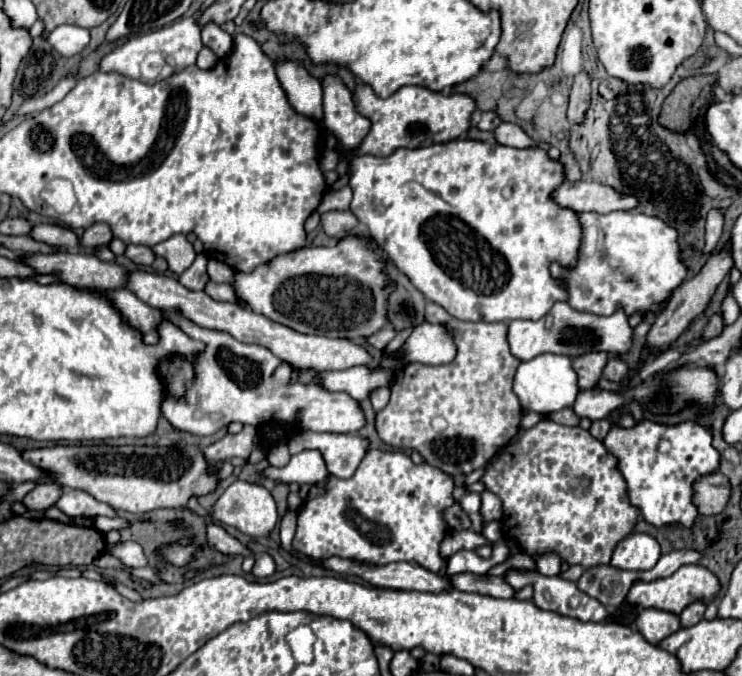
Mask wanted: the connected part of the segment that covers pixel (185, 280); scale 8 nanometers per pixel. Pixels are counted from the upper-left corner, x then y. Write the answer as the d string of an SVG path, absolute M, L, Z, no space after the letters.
M197 254L195 262L179 276L179 282L183 286L187 286L189 290L203 290L207 280L209 280L205 264L207 264L207 256L205 254Z

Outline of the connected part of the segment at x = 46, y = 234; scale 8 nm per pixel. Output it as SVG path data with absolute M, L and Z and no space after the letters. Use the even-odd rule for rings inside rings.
M37 224L33 226L31 238L51 244L51 246L59 246L63 250L73 250L79 246L79 236L65 226L57 226L57 224Z

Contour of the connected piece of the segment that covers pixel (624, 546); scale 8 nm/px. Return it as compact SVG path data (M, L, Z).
M631 534L621 540L611 558L611 566L621 570L649 570L661 556L659 544L649 534Z

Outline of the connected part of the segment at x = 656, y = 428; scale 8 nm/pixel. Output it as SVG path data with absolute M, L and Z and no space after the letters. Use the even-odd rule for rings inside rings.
M645 418L635 422L631 428L613 424L603 438L603 444L619 462L619 472L627 482L629 500L641 512L645 522L655 528L691 528L695 524L699 510L695 510L695 502L691 502L691 482L695 482L695 478L703 478L703 474L717 472L721 466L721 454L713 446L713 432L709 426L701 426L695 420L665 426ZM661 438L671 440L671 450L667 454L657 450Z

